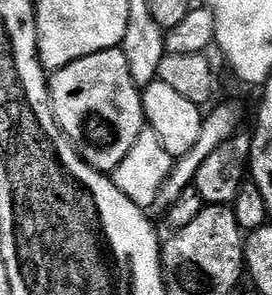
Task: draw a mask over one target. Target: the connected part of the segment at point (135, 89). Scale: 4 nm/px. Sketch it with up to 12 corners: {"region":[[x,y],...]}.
{"region":[[121,48],[53,71],[50,103],[82,159],[112,172],[144,128]]}

